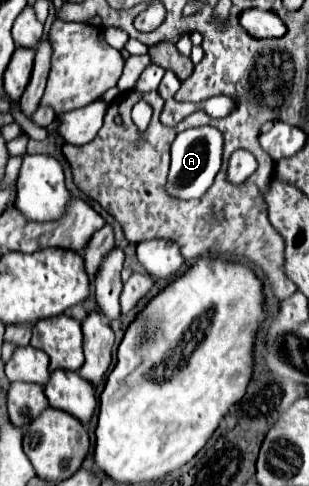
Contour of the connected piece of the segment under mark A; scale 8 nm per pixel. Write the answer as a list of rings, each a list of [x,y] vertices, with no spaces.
[[[211,126],[191,128],[181,132],[171,148],[171,168],[167,174],[167,194],[171,198],[201,198],[215,180],[215,174],[221,168],[221,154],[223,154],[223,136],[219,130]]]

